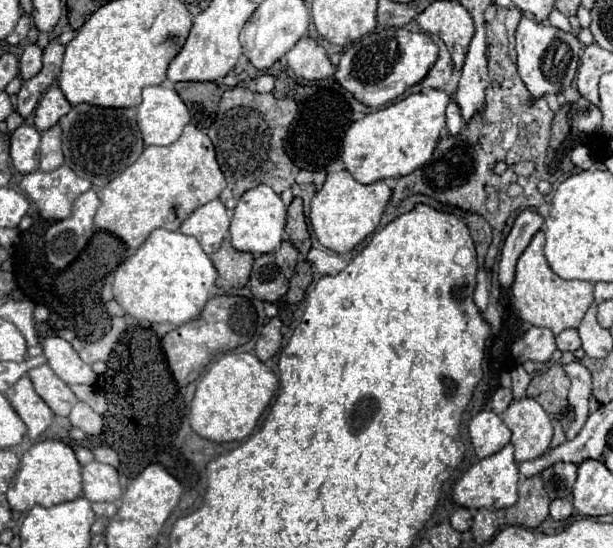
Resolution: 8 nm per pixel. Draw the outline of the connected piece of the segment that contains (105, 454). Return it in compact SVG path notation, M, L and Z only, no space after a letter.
M97 446L97 448L93 448L93 452L95 452L95 458L97 458L99 462L109 462L109 464L113 464L113 466L119 466L119 458L117 458L117 454L115 454L111 448L107 448L107 446Z

